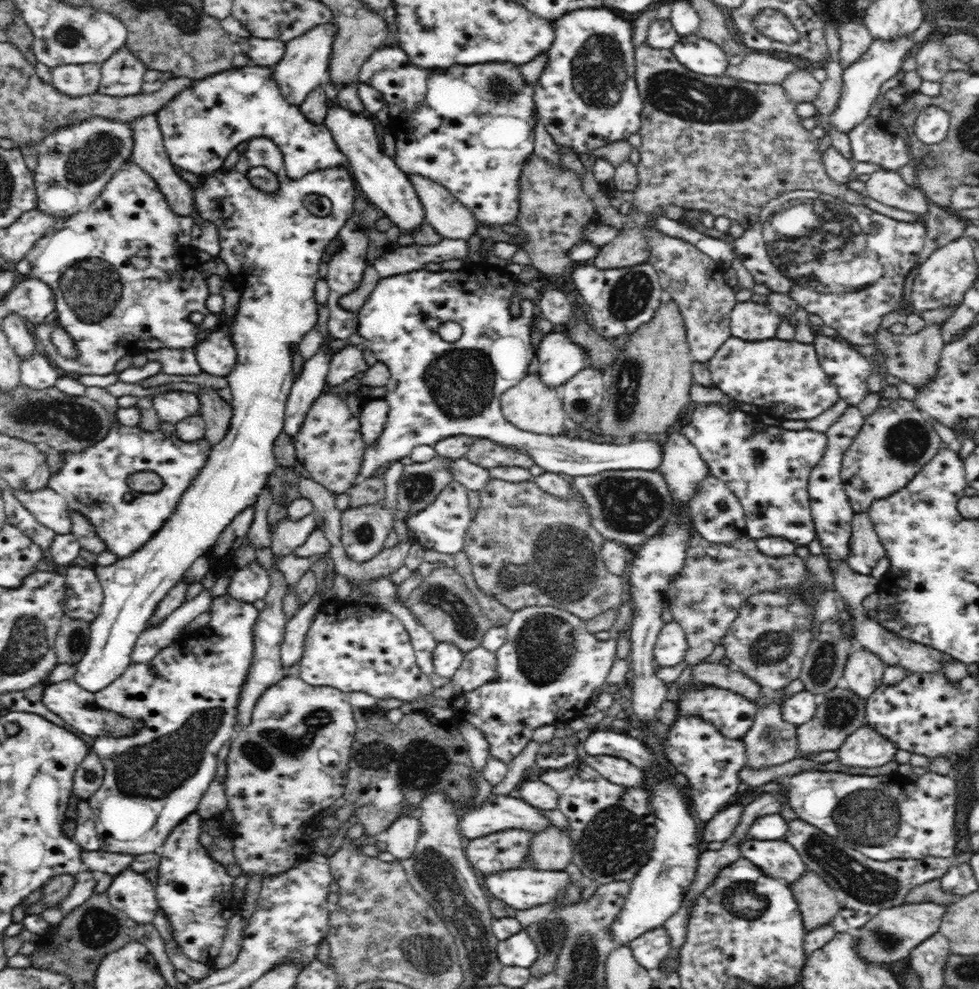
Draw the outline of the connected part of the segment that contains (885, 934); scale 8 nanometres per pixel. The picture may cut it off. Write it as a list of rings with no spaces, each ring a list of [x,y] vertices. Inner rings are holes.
[[[923,902],[904,903],[880,910],[860,928],[852,930],[852,935],[857,938],[857,955],[874,966],[890,965],[906,959],[918,944],[939,932],[941,918],[946,908],[946,905]]]

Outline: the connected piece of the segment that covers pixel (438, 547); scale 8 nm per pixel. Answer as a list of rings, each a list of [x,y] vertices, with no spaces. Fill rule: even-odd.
[[[452,481],[440,491],[434,502],[431,502],[424,510],[403,519],[406,525],[410,527],[415,543],[422,545],[425,550],[434,550],[454,556],[462,550],[465,534],[472,522],[467,488],[459,482]]]

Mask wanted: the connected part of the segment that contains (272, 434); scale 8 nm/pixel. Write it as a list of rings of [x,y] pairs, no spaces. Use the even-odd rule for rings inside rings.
[[[256,137],[250,139],[248,141],[248,147],[244,152],[239,156],[238,162],[233,166],[233,169],[226,171],[224,166],[220,167],[218,170],[215,170],[213,173],[209,175],[202,175],[198,176],[201,177],[201,183],[197,187],[191,188],[191,195],[193,196],[193,203],[196,205],[196,210],[198,212],[198,216],[201,216],[204,220],[210,221],[210,224],[214,224],[216,228],[218,228],[219,234],[219,244],[220,244],[220,252],[218,256],[226,265],[228,265],[228,269],[230,272],[231,279],[236,284],[236,290],[240,293],[240,304],[238,304],[238,310],[236,310],[236,316],[232,318],[232,322],[228,322],[228,328],[230,329],[231,340],[236,348],[236,356],[237,361],[234,366],[234,370],[228,374],[226,380],[228,381],[230,390],[232,392],[233,400],[231,402],[231,406],[233,409],[233,416],[230,420],[230,426],[228,428],[228,432],[226,432],[226,436],[218,442],[218,444],[213,445],[211,448],[208,460],[206,464],[200,469],[200,472],[194,477],[194,480],[189,484],[189,487],[182,493],[178,504],[176,505],[175,511],[173,515],[170,515],[169,519],[166,519],[166,522],[162,525],[162,528],[158,529],[158,532],[155,532],[154,536],[151,536],[148,539],[148,542],[142,546],[142,548],[138,548],[138,551],[134,552],[133,555],[124,558],[117,558],[112,564],[108,566],[100,566],[95,564],[93,567],[95,569],[96,575],[98,575],[98,580],[102,585],[103,590],[103,603],[100,608],[100,612],[98,612],[98,616],[92,620],[90,625],[90,638],[87,644],[86,652],[84,656],[77,662],[76,664],[76,672],[74,673],[73,681],[81,686],[84,690],[87,690],[91,695],[98,692],[98,690],[102,690],[102,688],[106,688],[108,684],[112,684],[120,674],[128,668],[129,664],[131,663],[131,654],[133,651],[133,646],[136,644],[136,640],[142,634],[142,631],[148,627],[148,622],[150,622],[150,618],[152,618],[152,614],[154,614],[154,610],[158,608],[158,604],[160,604],[161,599],[163,599],[168,591],[184,576],[184,572],[194,564],[194,560],[196,558],[200,558],[200,556],[206,555],[213,545],[216,543],[216,539],[220,536],[221,532],[240,514],[244,512],[246,508],[250,508],[256,502],[258,495],[262,492],[264,488],[268,475],[271,473],[277,466],[277,460],[274,454],[274,443],[276,438],[278,438],[278,434],[283,431],[283,422],[285,419],[285,405],[287,404],[289,394],[291,391],[291,386],[293,385],[294,377],[292,377],[292,350],[294,346],[299,346],[301,341],[304,339],[304,336],[307,336],[310,333],[310,330],[314,329],[314,326],[317,325],[317,320],[319,317],[318,314],[318,304],[315,300],[315,284],[320,279],[319,274],[319,265],[321,264],[322,254],[324,254],[326,246],[328,246],[329,242],[338,236],[338,232],[340,232],[342,226],[348,222],[348,218],[354,214],[354,200],[356,200],[356,186],[354,186],[354,179],[350,172],[350,170],[345,165],[340,165],[334,168],[325,168],[322,170],[317,170],[314,172],[309,172],[306,176],[300,178],[300,180],[290,180],[288,178],[287,172],[285,171],[285,166],[283,163],[283,156],[282,151],[280,151],[280,147],[274,143],[274,141],[267,139],[266,137]],[[256,167],[264,167],[268,169],[270,172],[273,172],[277,175],[277,179],[279,182],[279,187],[273,192],[268,193],[266,191],[262,191],[256,188],[252,183],[250,183],[250,179],[248,179],[248,171],[252,168]],[[307,194],[319,194],[320,196],[327,196],[332,202],[332,209],[331,213],[326,216],[317,216],[310,211],[308,208],[304,206],[304,197]]]

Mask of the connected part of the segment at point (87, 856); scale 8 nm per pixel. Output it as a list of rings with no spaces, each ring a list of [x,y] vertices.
[[[102,849],[81,852],[84,869],[96,874],[102,872],[112,877],[130,867],[134,857],[134,854],[116,854],[115,852],[104,852]]]

